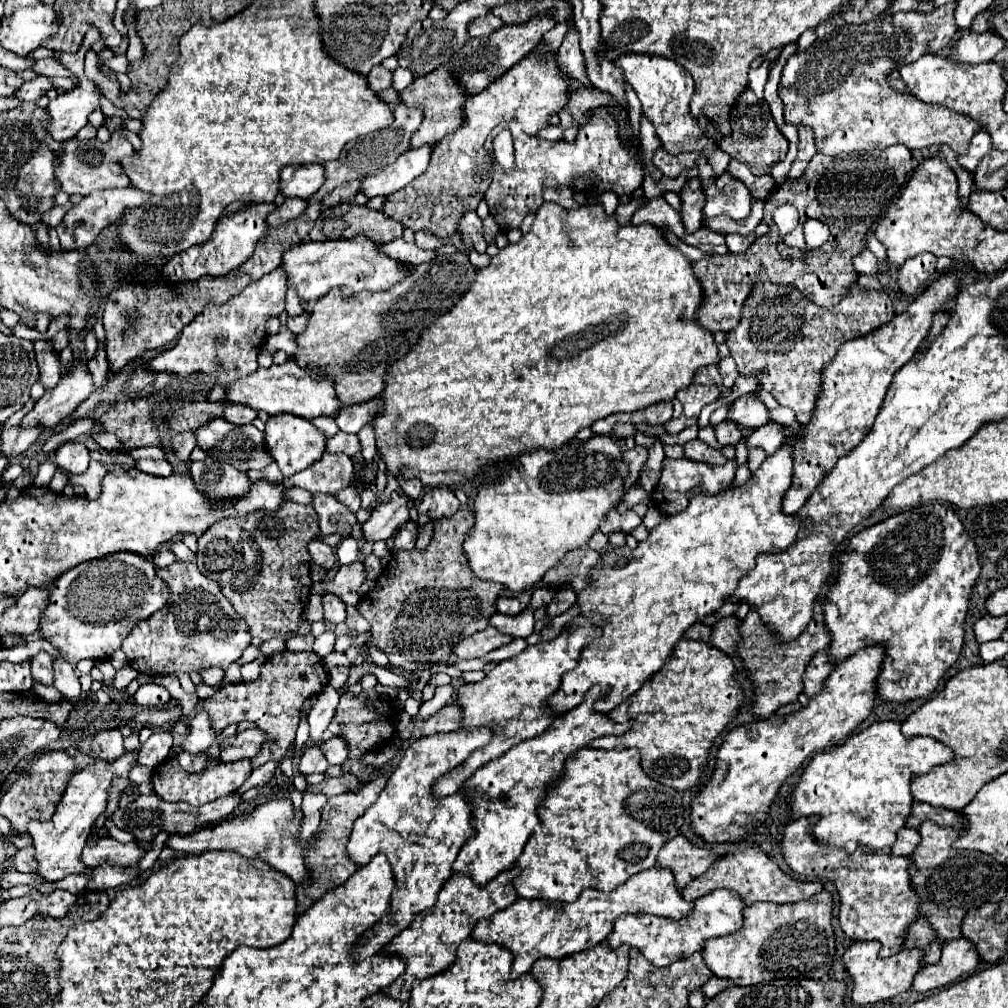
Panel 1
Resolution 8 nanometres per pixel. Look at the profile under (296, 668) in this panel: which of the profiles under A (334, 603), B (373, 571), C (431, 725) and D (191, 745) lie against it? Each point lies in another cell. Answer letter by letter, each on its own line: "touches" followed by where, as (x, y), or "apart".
A: apart
B: apart
C: apart
D: touches (212, 720)

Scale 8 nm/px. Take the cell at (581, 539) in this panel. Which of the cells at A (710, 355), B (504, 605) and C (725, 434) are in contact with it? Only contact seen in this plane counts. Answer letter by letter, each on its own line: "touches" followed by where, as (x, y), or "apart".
A: touches (538, 449)
B: touches (520, 592)
C: apart

